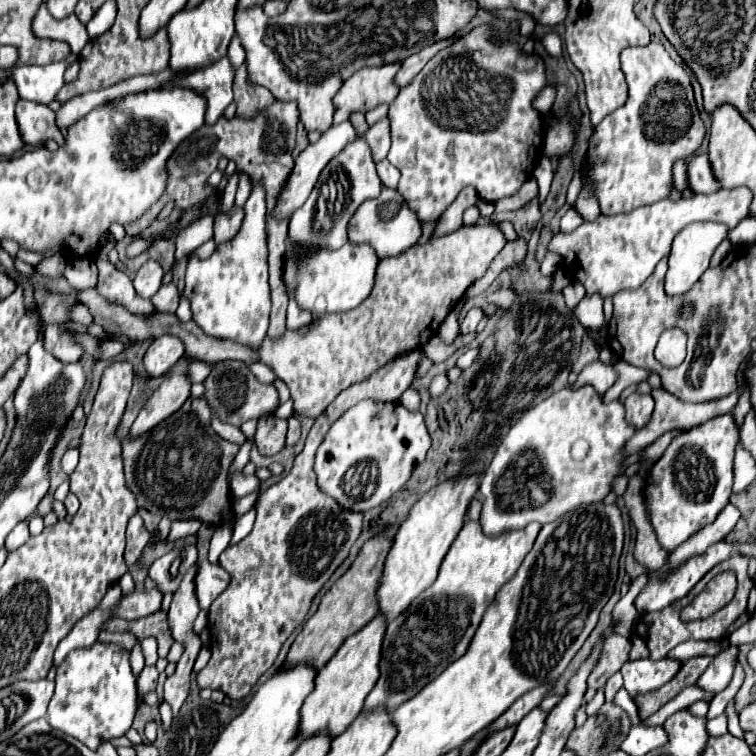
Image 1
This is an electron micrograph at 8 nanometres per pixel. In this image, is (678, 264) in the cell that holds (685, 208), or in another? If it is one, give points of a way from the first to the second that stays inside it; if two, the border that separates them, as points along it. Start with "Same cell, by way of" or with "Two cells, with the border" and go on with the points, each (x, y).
Two cells, with the border (668, 256), (673, 239), (677, 236), (677, 233), (691, 223), (715, 222), (727, 225), (729, 230)

